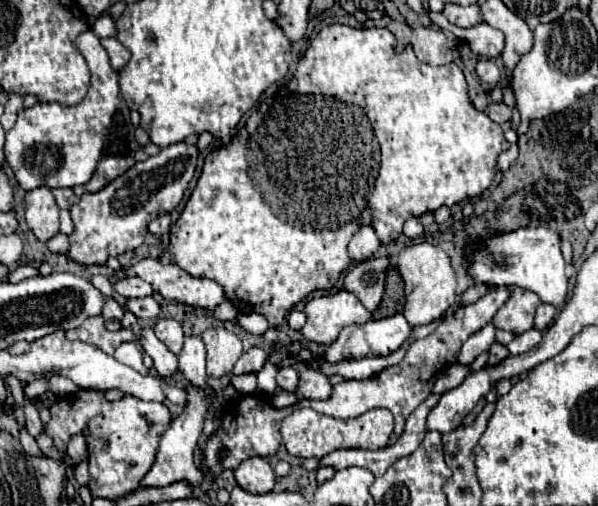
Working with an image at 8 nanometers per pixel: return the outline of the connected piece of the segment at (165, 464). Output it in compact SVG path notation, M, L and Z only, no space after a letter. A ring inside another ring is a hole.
M187 386L187 404L185 410L171 422L169 430L161 436L159 442L159 452L157 452L157 460L153 464L153 468L147 472L147 476L141 480L141 486L169 486L173 482L179 480L187 480L193 486L199 486L203 482L203 472L199 468L195 468L193 464L193 450L199 442L201 430L203 430L203 422L211 410L211 400L213 400L213 390L207 388L197 388L197 386Z

